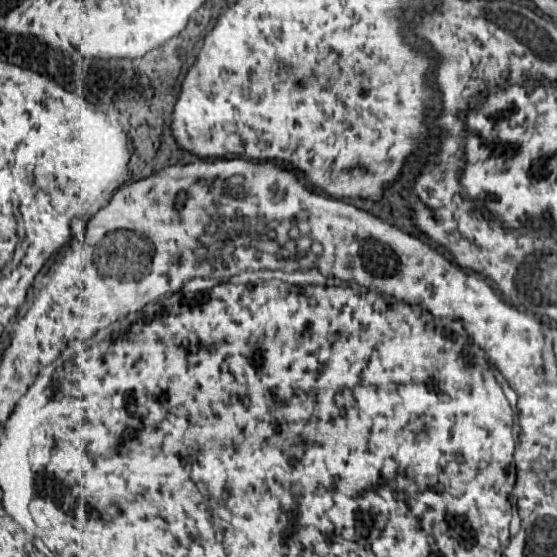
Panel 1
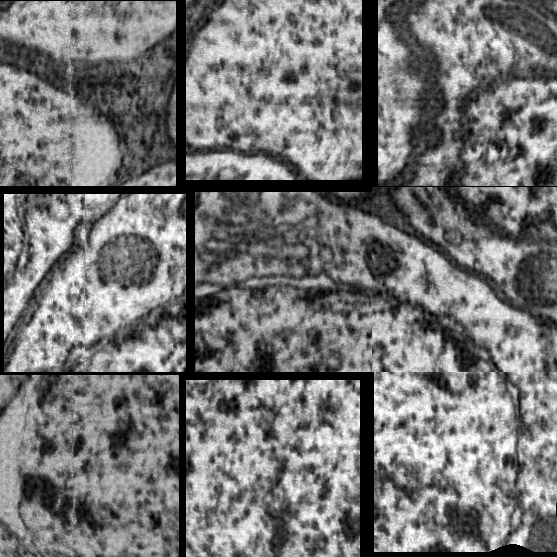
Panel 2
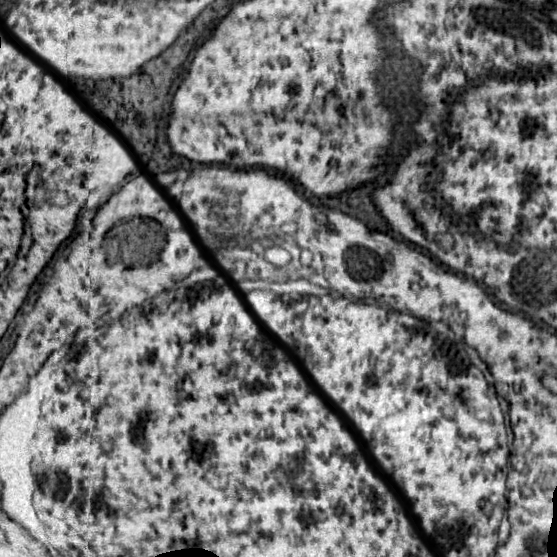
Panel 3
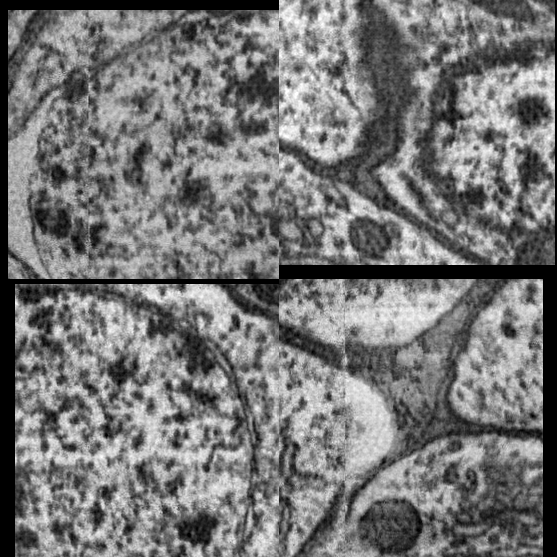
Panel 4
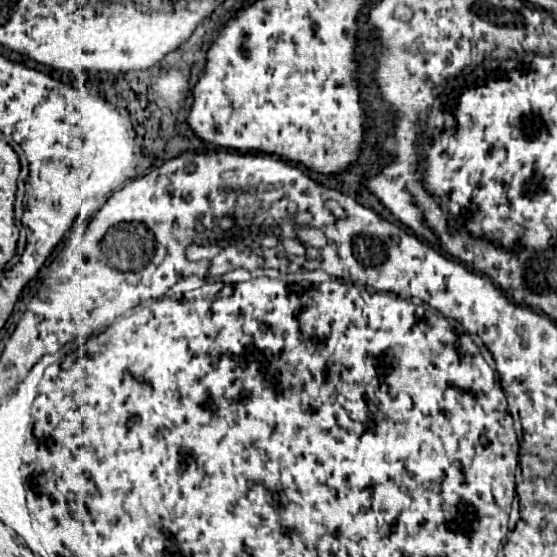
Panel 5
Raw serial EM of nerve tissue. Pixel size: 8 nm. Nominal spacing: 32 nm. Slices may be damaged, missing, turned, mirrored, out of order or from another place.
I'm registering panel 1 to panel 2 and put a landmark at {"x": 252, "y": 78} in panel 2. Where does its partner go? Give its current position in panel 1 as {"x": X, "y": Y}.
{"x": 262, "y": 84}

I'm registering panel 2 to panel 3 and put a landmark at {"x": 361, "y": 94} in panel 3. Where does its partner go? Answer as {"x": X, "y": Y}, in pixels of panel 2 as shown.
{"x": 355, "y": 84}

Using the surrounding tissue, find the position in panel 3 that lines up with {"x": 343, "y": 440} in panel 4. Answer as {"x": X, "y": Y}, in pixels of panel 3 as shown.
{"x": 88, "y": 154}

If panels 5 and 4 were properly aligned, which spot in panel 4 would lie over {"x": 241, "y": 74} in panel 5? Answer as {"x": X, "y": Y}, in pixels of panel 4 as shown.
{"x": 505, "y": 352}

